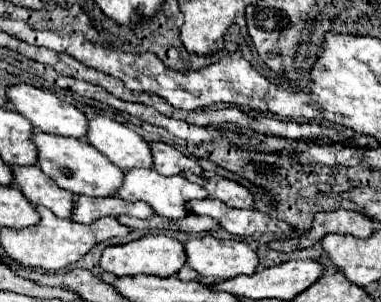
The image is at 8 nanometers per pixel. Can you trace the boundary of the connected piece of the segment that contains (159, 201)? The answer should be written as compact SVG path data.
M131 169L125 173L125 181L117 193L117 197L125 199L125 201L145 201L153 207L153 211L165 219L181 219L183 215L189 215L187 203L193 199L207 199L207 191L197 185L187 181L181 175L175 177L165 177L159 175L155 169Z

